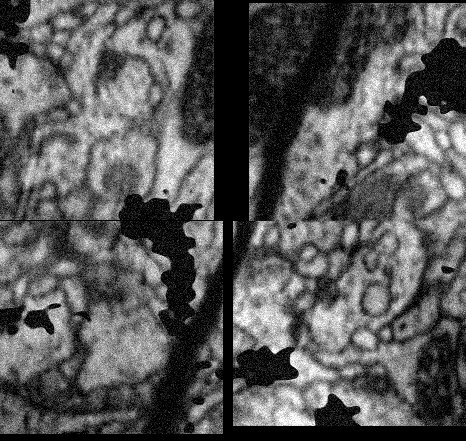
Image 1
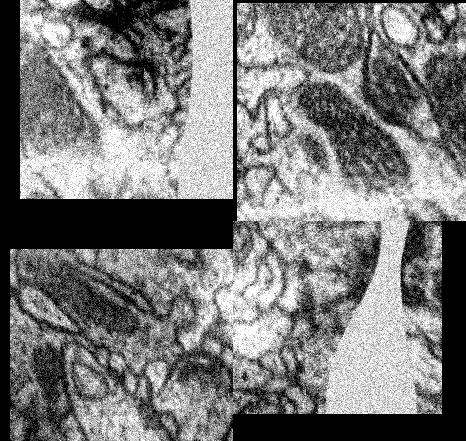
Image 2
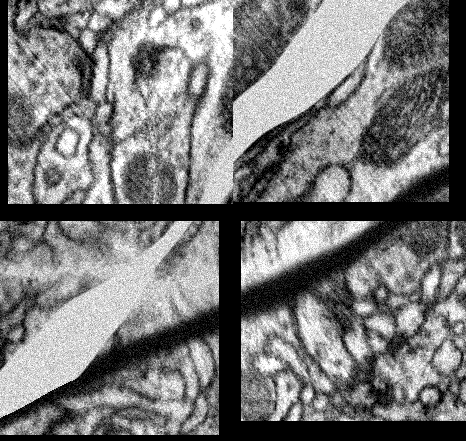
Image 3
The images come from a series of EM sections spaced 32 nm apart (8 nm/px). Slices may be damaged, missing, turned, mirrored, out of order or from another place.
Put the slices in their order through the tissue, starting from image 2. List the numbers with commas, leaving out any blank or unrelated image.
2, 1, 3

